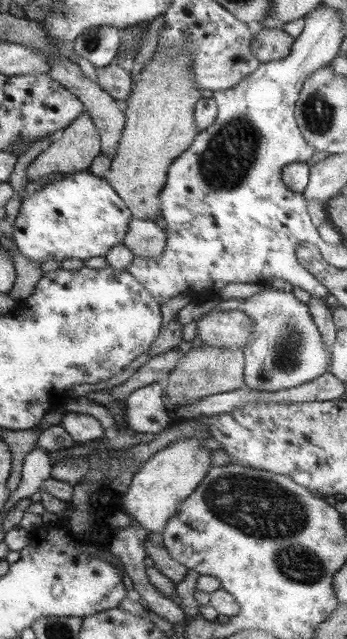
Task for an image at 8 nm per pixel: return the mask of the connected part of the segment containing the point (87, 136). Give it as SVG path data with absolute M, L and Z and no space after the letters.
M82 112L80 116L74 118L74 122L70 126L66 126L61 131L62 138L60 140L54 139L53 144L39 156L36 156L34 161L30 162L30 165L26 168L26 177L29 181L51 178L57 172L71 175L78 171L88 171L93 160L100 155L101 140L99 132L88 113Z

